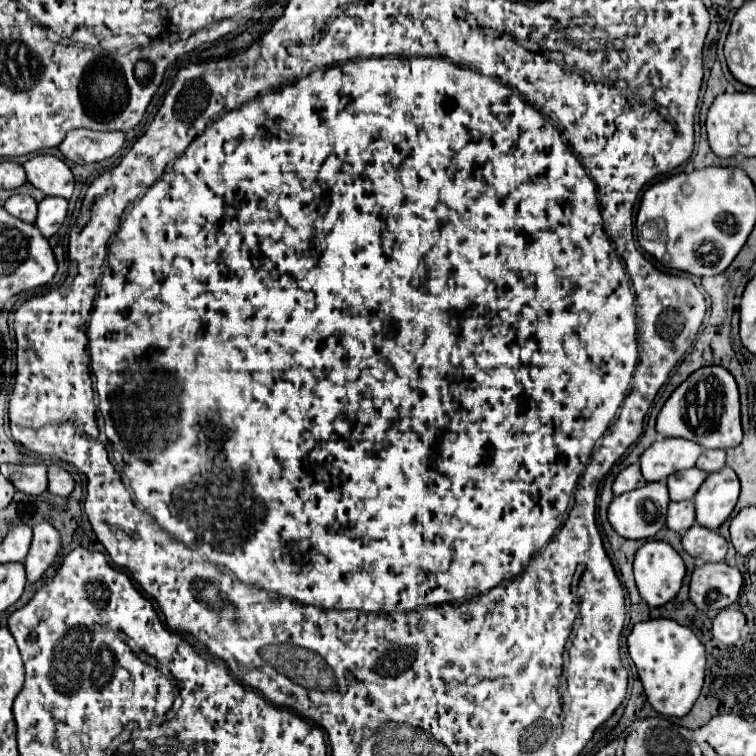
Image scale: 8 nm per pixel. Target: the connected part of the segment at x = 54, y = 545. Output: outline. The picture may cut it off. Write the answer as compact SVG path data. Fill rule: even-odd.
M48 522L34 526L34 540L24 562L28 582L36 582L42 578L42 574L56 560L60 548L62 548L62 538L54 526L50 526Z

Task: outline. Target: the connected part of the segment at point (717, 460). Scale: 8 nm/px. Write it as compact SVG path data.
M704 450L702 456L698 458L696 466L704 472L716 472L726 466L726 452L724 450Z

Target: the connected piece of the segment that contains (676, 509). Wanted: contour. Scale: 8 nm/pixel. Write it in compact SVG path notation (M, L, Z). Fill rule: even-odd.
M670 502L666 524L674 532L686 532L694 524L694 502Z

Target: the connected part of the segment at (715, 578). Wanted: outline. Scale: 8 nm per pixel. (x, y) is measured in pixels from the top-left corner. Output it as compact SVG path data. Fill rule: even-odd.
M726 562L696 566L690 582L690 600L700 610L722 610L732 606L742 588L742 574Z

